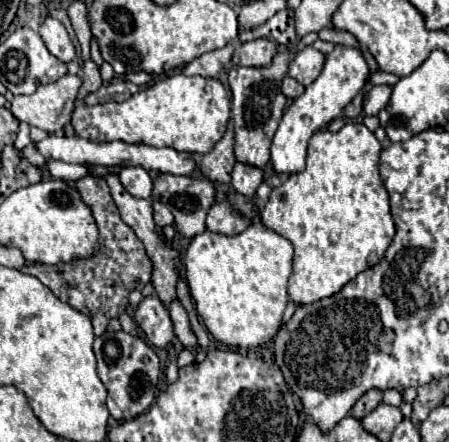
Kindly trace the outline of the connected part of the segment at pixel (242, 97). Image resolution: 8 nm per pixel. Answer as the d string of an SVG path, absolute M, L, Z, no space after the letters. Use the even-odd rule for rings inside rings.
M309 33L299 39L297 47L285 49L277 53L267 67L231 67L229 71L229 87L231 87L231 113L235 123L235 157L241 163L249 163L255 167L265 167L269 161L269 147L271 139L277 131L277 125L281 121L283 109L287 105L285 95L281 93L281 81L287 75L291 59L303 51L307 45L315 43L319 39L317 33Z

